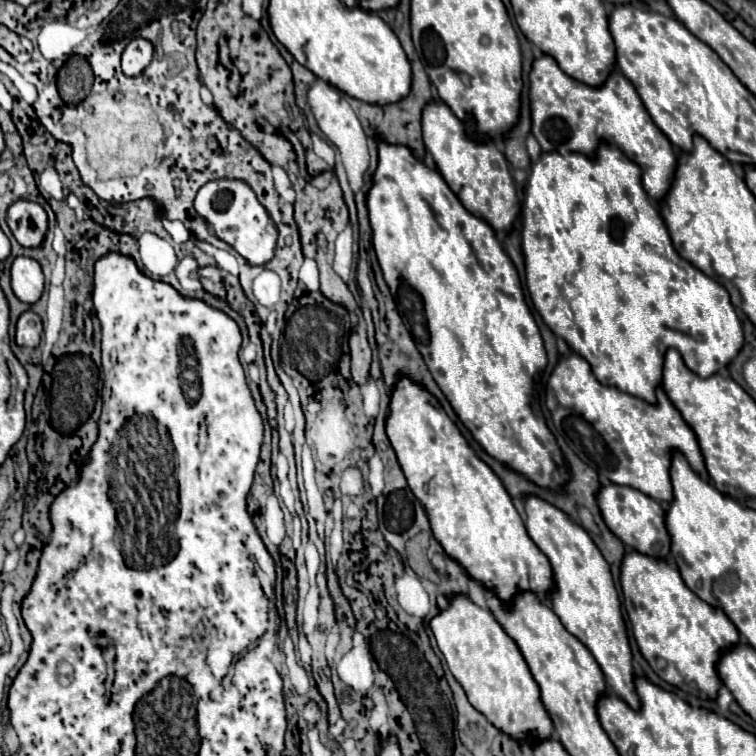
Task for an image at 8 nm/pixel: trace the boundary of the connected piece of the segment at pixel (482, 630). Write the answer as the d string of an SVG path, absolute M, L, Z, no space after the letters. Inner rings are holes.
M452 594L448 606L430 620L430 628L452 676L464 688L470 704L498 730L510 734L514 740L526 738L526 734L538 734L538 738L548 738L552 734L552 722L540 702L538 684L516 642L502 630L488 610L476 606L464 594Z

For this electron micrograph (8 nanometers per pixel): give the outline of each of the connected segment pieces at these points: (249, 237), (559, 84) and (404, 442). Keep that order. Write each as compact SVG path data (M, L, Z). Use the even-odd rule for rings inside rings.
M238 180L208 182L198 190L194 208L206 224L212 224L214 236L218 236L222 242L232 246L248 264L264 266L272 260L278 230L270 220L268 212L258 202L256 194L250 190L250 186L246 186L246 182L238 182Z
M540 56L534 60L530 70L530 116L532 116L532 134L540 142L542 150L562 150L562 154L574 150L582 154L594 154L598 138L614 142L620 150L626 150L626 158L634 158L642 166L642 184L644 190L660 200L670 186L670 174L674 174L676 152L672 142L658 130L650 114L642 106L632 82L612 70L602 86L588 86L570 76L560 74L558 64L552 56Z
M400 376L394 384L386 416L386 436L410 490L428 514L436 540L450 558L460 562L474 580L492 588L506 602L518 590L546 594L550 562L530 542L524 522L500 478L476 456L436 396L408 376Z

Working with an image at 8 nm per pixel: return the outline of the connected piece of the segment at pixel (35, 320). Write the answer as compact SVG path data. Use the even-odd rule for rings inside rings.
M26 310L16 322L16 344L18 346L38 346L42 338L42 320L36 312Z

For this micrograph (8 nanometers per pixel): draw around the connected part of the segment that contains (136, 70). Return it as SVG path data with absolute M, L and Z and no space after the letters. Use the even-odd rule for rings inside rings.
M134 40L122 54L122 72L130 78L140 76L152 60L152 44L146 40Z

